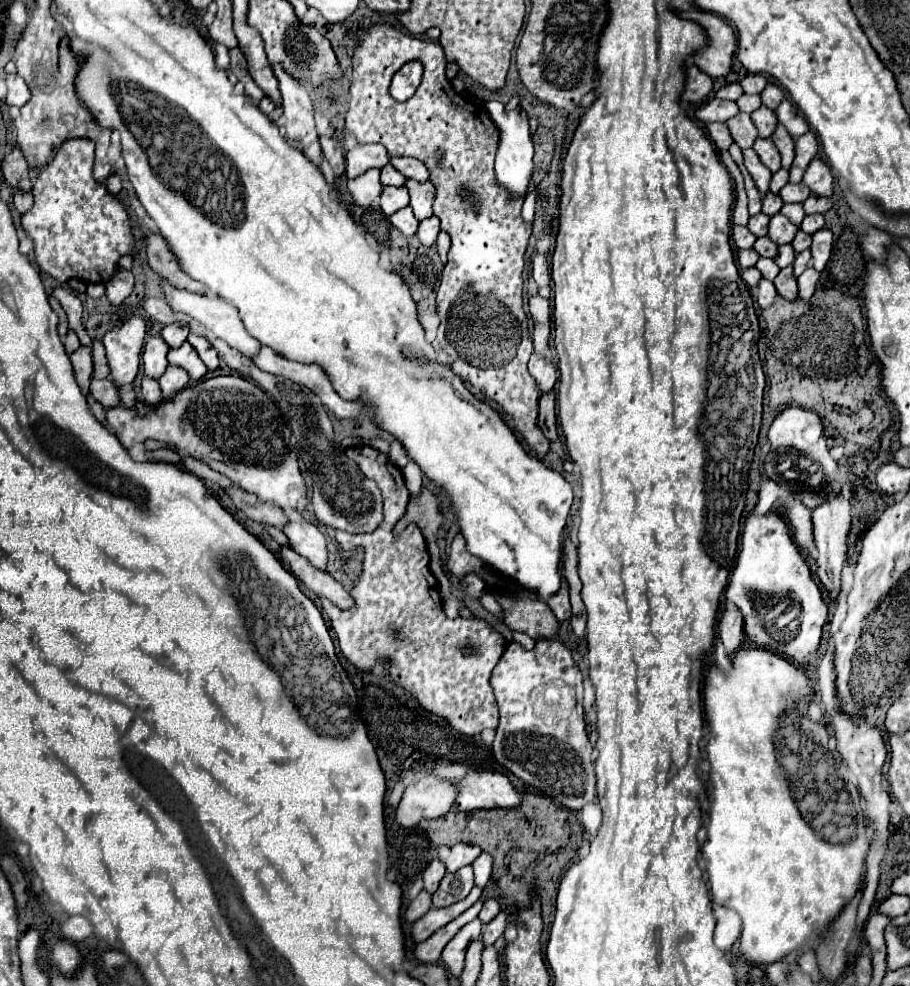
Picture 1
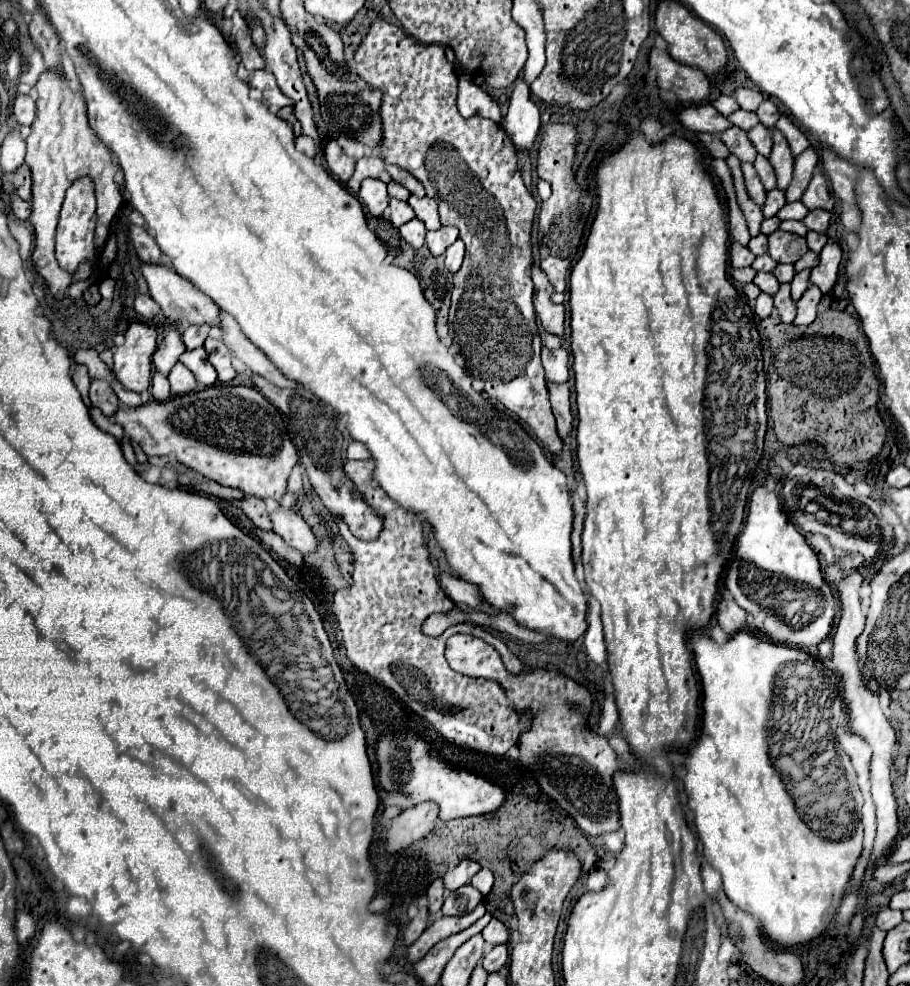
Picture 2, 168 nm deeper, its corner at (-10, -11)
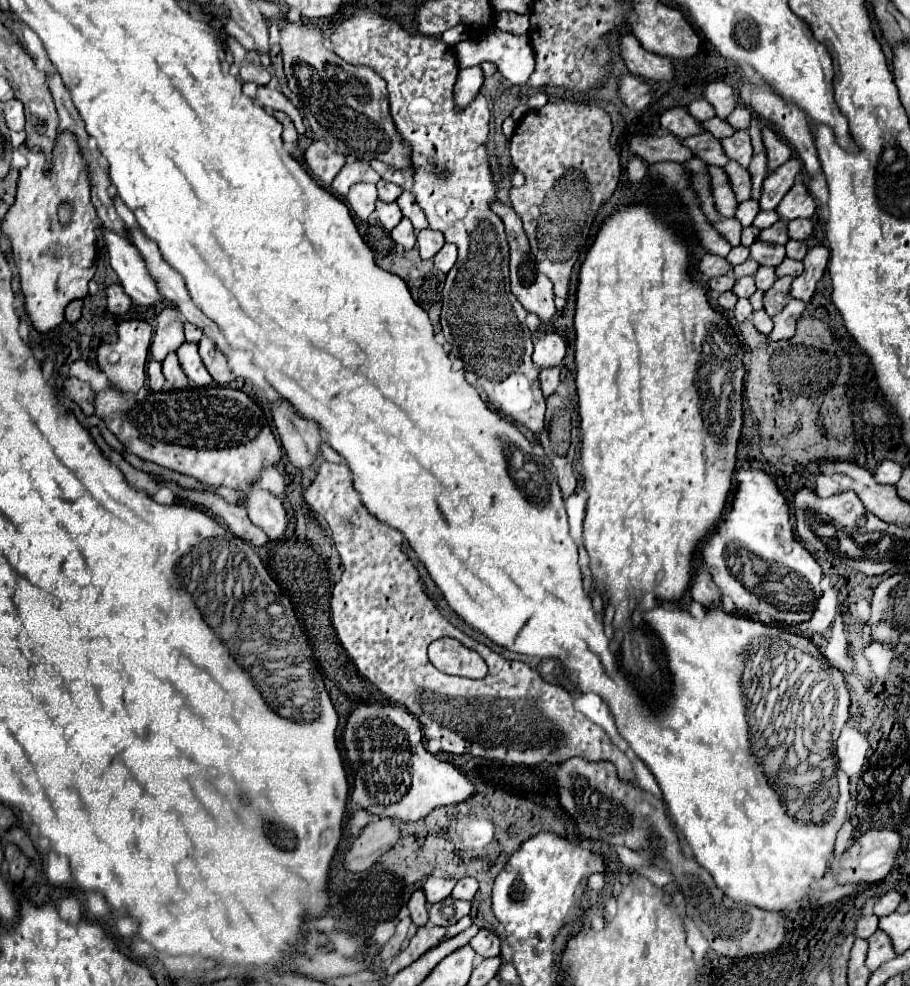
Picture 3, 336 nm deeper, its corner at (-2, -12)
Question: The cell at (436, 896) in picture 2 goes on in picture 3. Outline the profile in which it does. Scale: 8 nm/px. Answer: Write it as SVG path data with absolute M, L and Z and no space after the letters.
M422 889L414 891L410 901L408 901L408 911L410 911L410 919L414 925L426 925L428 923L428 903L424 899Z

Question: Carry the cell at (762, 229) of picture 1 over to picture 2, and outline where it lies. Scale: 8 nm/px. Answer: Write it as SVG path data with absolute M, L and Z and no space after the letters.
M758 234L758 236L754 236L754 238L748 242L748 248L750 248L756 256L766 254L766 250L768 250L768 236L766 236L766 234Z

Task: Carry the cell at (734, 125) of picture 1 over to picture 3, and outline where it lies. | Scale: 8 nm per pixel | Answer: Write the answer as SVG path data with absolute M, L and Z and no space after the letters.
M698 133L694 137L682 139L682 143L692 151L694 157L702 159L706 165L724 167L724 163L728 163L728 159L724 159L724 151L720 151L720 141L716 141L716 137L708 133Z

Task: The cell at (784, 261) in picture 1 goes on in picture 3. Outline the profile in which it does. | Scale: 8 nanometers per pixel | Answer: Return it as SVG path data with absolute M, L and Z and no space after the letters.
M760 267L754 275L754 281L756 281L756 289L760 291L768 291L768 287L772 287L772 283L776 281L776 275L774 275L774 269L772 267Z

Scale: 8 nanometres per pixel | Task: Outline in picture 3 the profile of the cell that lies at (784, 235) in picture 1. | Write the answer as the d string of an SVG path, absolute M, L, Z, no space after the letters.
M754 241L750 245L750 257L754 261L758 261L760 265L766 267L776 267L782 263L782 259L786 257L786 251L782 245L768 245L764 241Z

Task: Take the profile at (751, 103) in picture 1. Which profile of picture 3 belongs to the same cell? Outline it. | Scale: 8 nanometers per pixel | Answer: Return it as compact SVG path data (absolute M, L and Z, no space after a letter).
M716 117L704 121L702 127L704 127L704 131L712 133L716 139L724 139L734 133L734 127L728 127L728 123L724 123L724 119L716 119Z

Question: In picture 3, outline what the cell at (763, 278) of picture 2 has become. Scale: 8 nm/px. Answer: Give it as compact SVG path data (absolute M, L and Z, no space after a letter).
M742 277L736 281L736 285L732 287L732 293L736 297L750 297L752 293L756 291L756 285L754 285L754 279L752 277Z

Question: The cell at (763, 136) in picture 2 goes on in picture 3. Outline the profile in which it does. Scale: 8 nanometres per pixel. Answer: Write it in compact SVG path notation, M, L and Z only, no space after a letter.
M736 131L732 137L720 141L728 159L738 161L742 167L748 167L752 157L752 145L748 139L748 131Z

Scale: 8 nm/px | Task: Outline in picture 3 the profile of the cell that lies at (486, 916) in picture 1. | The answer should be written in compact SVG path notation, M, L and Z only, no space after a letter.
M486 929L478 931L478 935L470 941L470 947L472 947L480 957L484 957L484 959L500 955L500 939L498 939L494 933L486 931Z

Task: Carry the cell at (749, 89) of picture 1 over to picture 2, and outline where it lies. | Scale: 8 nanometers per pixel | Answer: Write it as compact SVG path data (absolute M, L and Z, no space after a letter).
M736 88L736 92L732 96L736 98L736 102L744 110L756 110L760 106L760 102L764 100L762 94L758 90L752 90L752 88Z

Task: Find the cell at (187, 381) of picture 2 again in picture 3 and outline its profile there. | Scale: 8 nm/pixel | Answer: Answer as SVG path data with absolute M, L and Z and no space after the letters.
M168 353L166 359L162 361L162 367L164 367L166 383L168 383L170 387L174 387L174 389L184 389L184 387L188 385L188 377L186 377L186 373L182 371L176 353Z

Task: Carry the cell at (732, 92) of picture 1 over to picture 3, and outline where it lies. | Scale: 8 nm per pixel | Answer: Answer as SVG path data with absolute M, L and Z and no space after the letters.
M696 99L688 105L688 113L696 119L696 121L706 121L712 119L716 113L712 111L712 107L708 107L708 103L704 103L704 99Z

